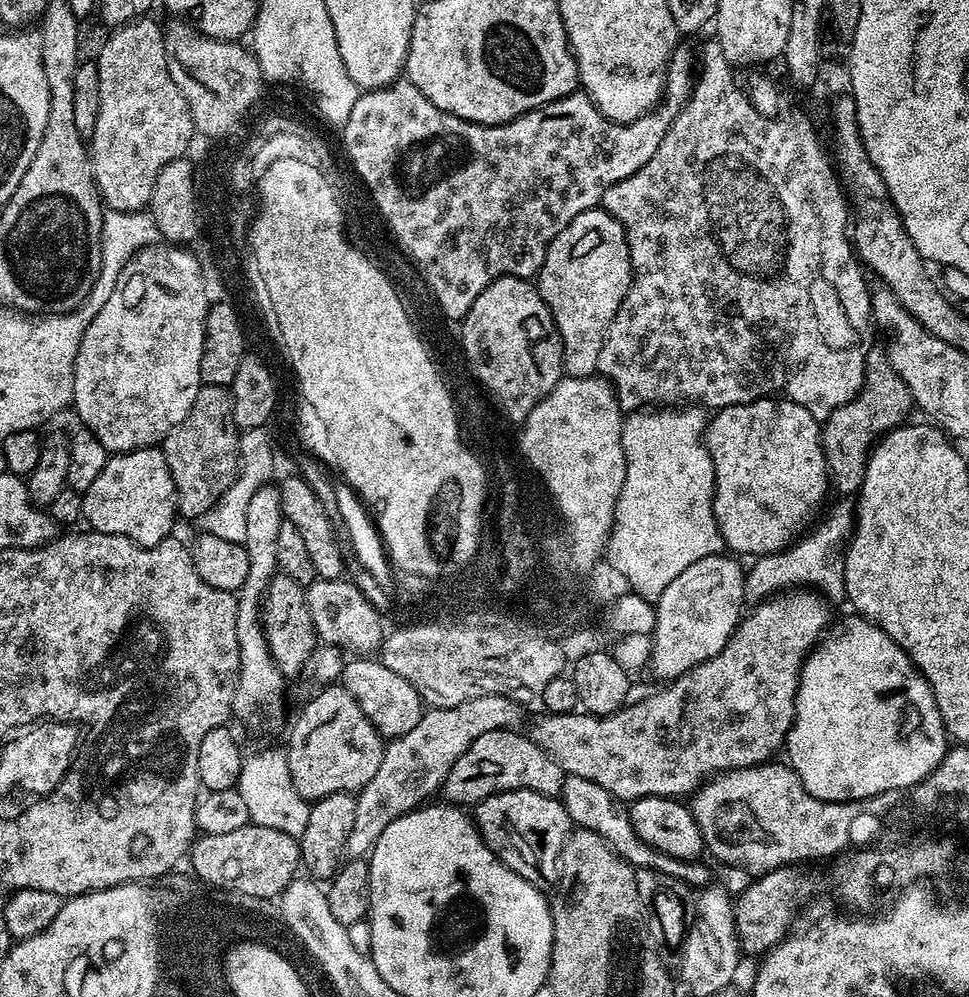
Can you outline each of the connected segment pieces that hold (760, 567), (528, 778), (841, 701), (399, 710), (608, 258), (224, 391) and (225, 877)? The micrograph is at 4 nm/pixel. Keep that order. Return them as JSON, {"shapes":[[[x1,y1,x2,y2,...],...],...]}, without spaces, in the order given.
{"shapes":[[[850,494,838,499,840,500,832,508,830,506,827,509,829,517,820,526,815,525,812,534,807,533,781,552,771,552,751,561,752,569,747,569,746,576,749,581,756,580,757,601,763,602,769,596,775,596,776,593,789,588,807,586,818,589,832,604,840,601,843,603,847,599,844,551,855,528,856,500]],[[499,728,474,738,466,754,454,762,444,780,443,799,457,806,475,806,494,794,519,788,559,797,566,773,550,754,546,754,546,750,542,750,542,746,535,744,527,735,519,736,518,733,510,728]],[[852,614,844,628,835,628,804,659,796,713,786,741,787,763,797,772,802,786,822,800,862,800,886,790,911,790,940,765,950,747,932,688,877,624]],[[349,659,340,671,339,683,356,699,358,706,362,706,362,714,370,718,370,722,380,731,381,736,395,738,418,726,422,715,422,701,418,690,414,690,414,686,410,686,406,678,394,674,394,670,389,670,380,659]],[[597,206,586,210,582,214,578,214,578,218,574,218,574,222,570,222,570,226,566,226,566,230,562,230,558,233,554,238,554,242,550,242,550,246,546,250,546,258,542,262,538,273,538,291,540,297,546,302,546,306,550,310,550,314,556,323,556,329,558,330,560,341,564,347,564,372,567,373,567,375,590,376,596,372,598,354,602,354,602,346,608,337,610,322,614,322,614,314,618,314,618,310,626,298,630,285,632,285,632,259,630,258,630,250,628,249,628,239,624,236,624,227,622,226,622,222,615,220,602,206]],[[213,384,201,387,194,406,190,406,190,414,186,414,186,418,182,418,182,422,178,422,178,426,174,426,174,430,170,430,170,434,166,434,166,438,162,441,166,466,170,466,170,474,174,478,176,503,181,517,198,518,207,512,216,505,217,500,236,479,240,463,241,429,237,428,234,422,233,403,231,391,227,387,219,388]],[[251,822,231,834,197,835,190,849,190,860,191,856,195,879,201,884,266,900,279,897,302,868,299,839]]]}

